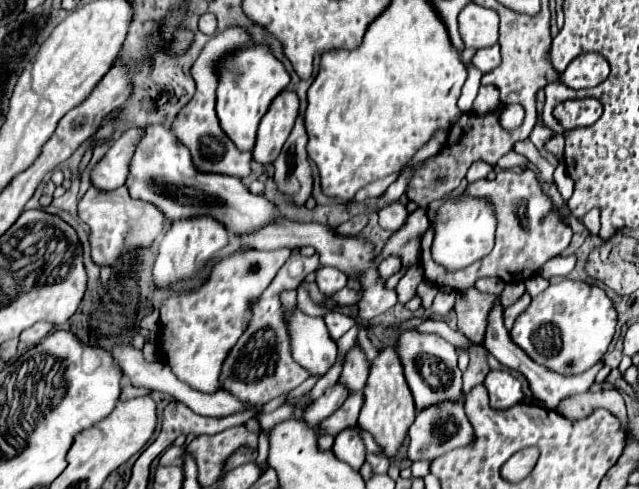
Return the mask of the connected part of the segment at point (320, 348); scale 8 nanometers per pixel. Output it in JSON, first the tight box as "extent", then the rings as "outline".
{"extent":[285,308,337,374],"outline":[[[295,308],[293,312],[285,312],[285,320],[287,320],[287,326],[289,326],[289,340],[291,340],[293,360],[297,364],[305,366],[311,374],[325,374],[335,364],[337,344],[329,336],[323,318],[321,316],[309,316],[309,314],[301,312],[299,308]]]}

